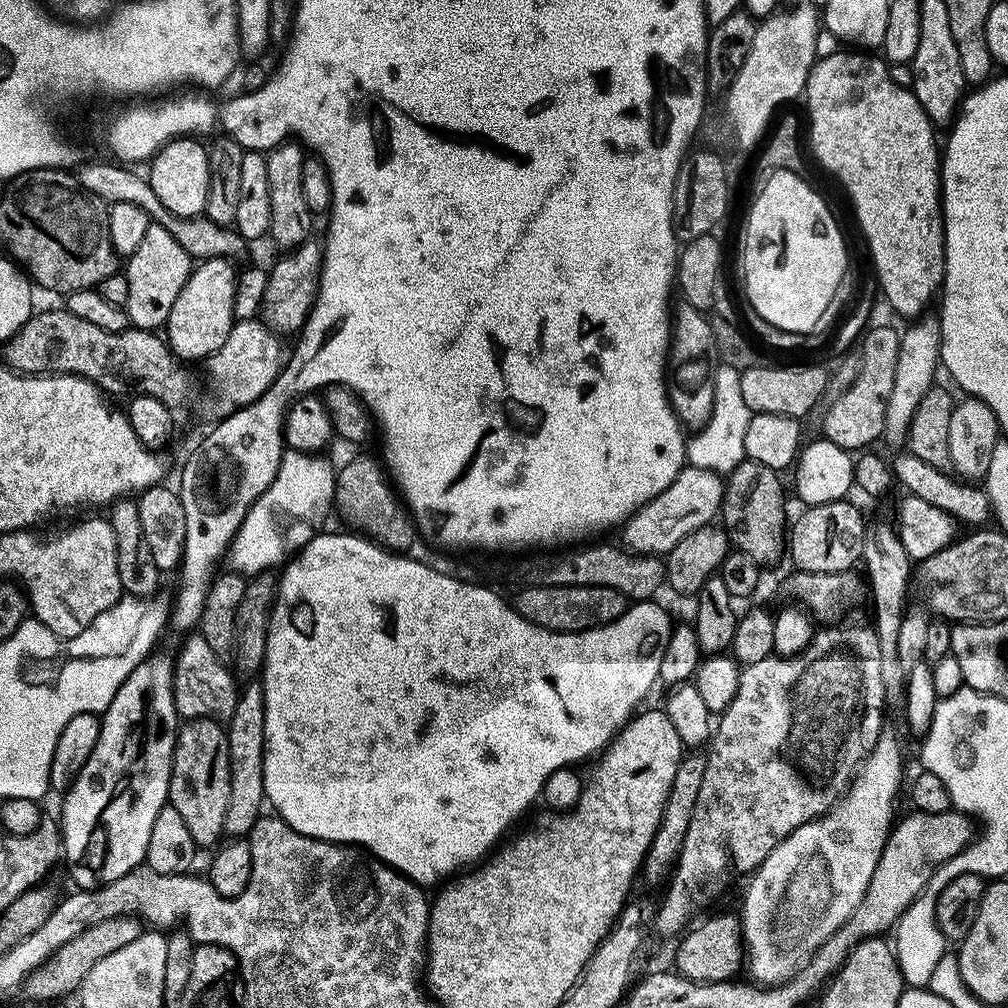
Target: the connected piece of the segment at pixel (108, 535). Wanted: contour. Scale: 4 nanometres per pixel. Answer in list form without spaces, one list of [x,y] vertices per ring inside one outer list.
[[[107,519],[88,520],[52,542],[16,543],[14,560],[5,562],[4,572],[5,577],[23,584],[35,619],[60,640],[73,640],[78,638],[78,634],[90,630],[90,626],[94,626],[94,622],[98,622],[98,618],[102,618],[102,614],[106,614],[106,610],[113,608],[125,595],[122,574],[118,574],[118,538],[114,538],[114,530]]]

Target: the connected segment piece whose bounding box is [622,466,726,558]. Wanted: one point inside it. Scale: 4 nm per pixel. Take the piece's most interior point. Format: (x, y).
(694, 499)

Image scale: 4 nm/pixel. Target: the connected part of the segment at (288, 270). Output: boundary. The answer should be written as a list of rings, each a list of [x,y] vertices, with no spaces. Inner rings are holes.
[[[309,240],[287,256],[290,257],[280,261],[275,268],[273,266],[271,269],[266,296],[259,314],[261,323],[281,338],[287,337],[286,334],[301,333],[316,304],[324,262],[323,243]]]

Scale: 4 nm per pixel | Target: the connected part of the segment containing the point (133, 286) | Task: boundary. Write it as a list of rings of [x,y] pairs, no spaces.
[[[152,223],[136,253],[127,257],[126,268],[127,264],[126,275],[130,290],[126,293],[126,311],[129,325],[141,332],[163,329],[174,310],[174,302],[178,302],[178,294],[182,294],[186,282],[192,277],[194,259],[170,231]]]

